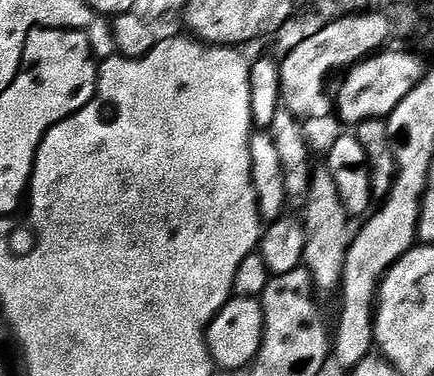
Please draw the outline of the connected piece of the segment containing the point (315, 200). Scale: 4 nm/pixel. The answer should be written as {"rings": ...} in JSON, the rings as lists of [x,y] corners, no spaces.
{"rings":[[[330,171],[316,175],[311,182],[311,192],[305,201],[307,216],[305,227],[307,230],[307,246],[303,255],[303,264],[315,279],[315,287],[320,293],[340,291],[343,282],[347,252],[351,249],[353,239],[352,217],[345,210],[337,182]]]}

